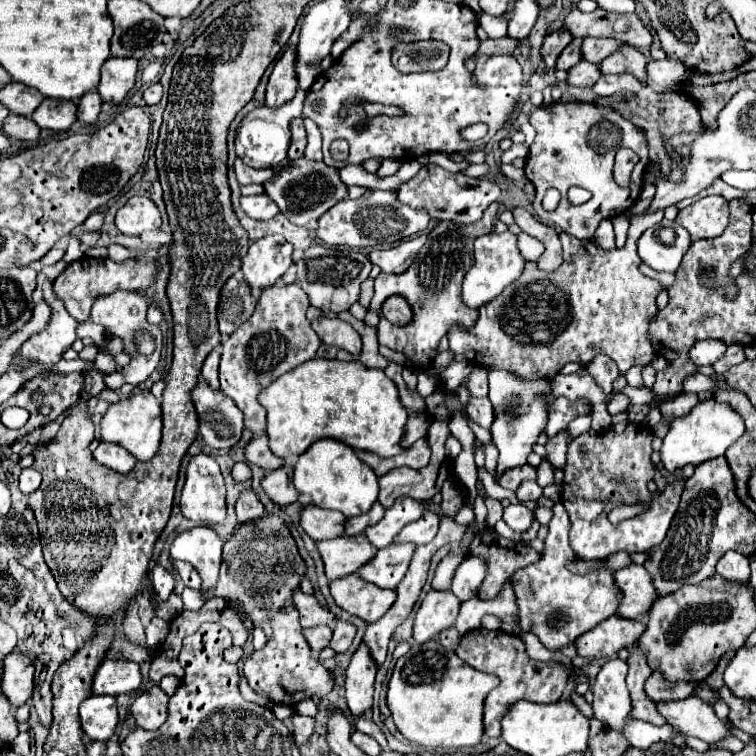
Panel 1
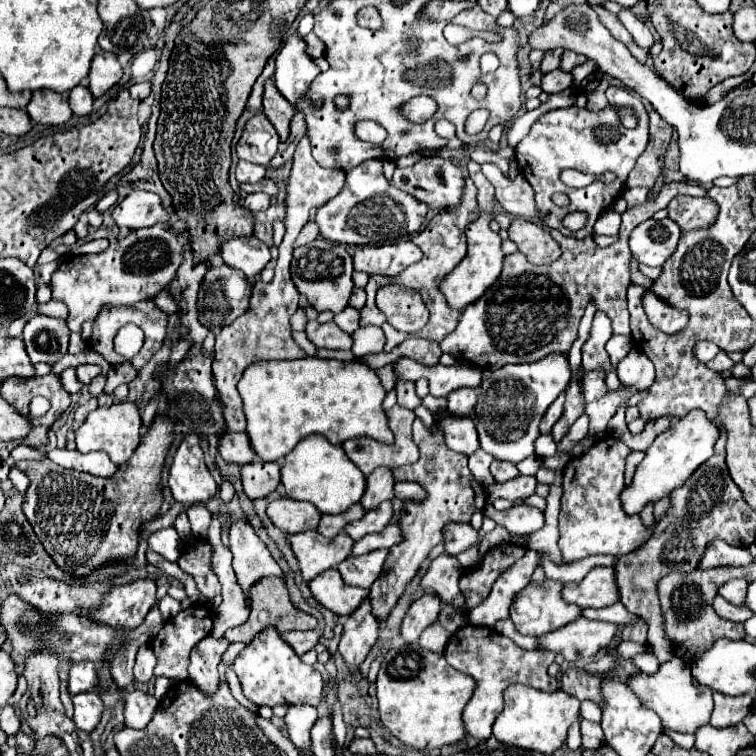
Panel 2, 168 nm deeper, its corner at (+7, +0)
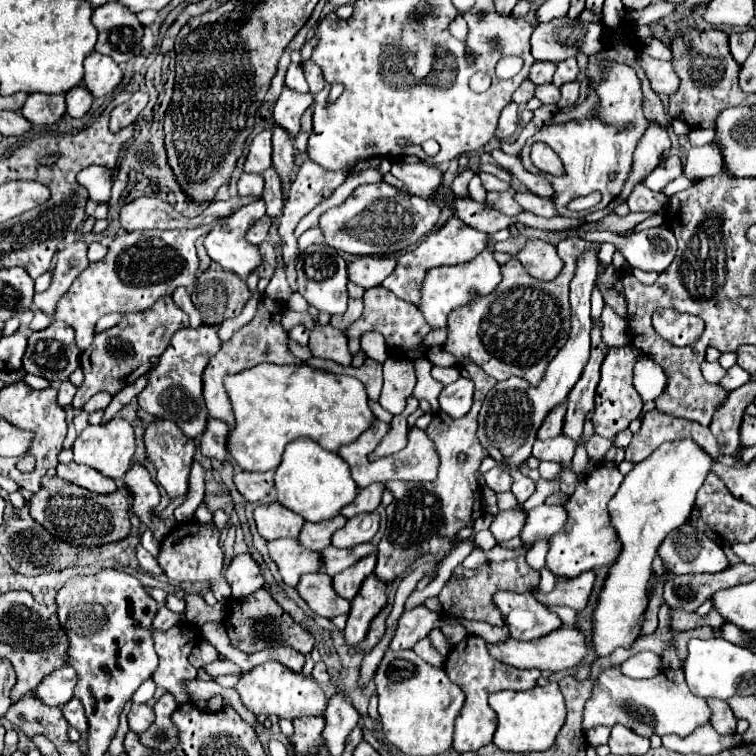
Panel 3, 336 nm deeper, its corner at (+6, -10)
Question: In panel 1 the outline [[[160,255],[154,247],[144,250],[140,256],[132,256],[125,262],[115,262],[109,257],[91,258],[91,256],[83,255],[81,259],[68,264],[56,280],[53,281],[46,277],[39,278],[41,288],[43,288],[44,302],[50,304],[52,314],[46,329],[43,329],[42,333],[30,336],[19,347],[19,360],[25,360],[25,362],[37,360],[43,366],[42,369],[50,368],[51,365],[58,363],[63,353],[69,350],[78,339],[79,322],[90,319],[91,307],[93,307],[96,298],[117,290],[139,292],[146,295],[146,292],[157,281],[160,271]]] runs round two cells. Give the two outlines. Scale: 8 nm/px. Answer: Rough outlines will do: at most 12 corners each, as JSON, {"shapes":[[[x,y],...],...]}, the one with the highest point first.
{"shapes":[[[157,249],[125,262],[83,255],[54,280],[78,322],[117,290],[146,295],[158,278]],[[39,278],[52,308],[42,333],[19,347],[19,360],[42,369],[61,360],[78,339],[76,318],[54,292],[54,281]]]}

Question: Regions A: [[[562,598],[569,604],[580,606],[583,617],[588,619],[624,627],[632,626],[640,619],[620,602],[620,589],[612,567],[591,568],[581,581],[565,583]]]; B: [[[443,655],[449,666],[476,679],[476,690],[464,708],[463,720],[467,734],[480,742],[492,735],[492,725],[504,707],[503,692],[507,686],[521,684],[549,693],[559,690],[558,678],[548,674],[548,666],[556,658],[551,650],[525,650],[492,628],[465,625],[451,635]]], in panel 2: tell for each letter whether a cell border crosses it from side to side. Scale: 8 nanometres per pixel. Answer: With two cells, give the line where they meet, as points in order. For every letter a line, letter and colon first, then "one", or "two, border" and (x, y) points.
A: two, border (619, 602), (606, 607), (582, 608)
B: one

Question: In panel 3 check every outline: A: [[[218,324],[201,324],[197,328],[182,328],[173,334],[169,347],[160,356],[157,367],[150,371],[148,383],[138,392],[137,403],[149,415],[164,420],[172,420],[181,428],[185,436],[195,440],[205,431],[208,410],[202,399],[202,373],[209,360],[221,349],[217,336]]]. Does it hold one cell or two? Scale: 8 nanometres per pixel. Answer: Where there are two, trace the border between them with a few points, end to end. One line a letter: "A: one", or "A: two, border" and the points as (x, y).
A: one

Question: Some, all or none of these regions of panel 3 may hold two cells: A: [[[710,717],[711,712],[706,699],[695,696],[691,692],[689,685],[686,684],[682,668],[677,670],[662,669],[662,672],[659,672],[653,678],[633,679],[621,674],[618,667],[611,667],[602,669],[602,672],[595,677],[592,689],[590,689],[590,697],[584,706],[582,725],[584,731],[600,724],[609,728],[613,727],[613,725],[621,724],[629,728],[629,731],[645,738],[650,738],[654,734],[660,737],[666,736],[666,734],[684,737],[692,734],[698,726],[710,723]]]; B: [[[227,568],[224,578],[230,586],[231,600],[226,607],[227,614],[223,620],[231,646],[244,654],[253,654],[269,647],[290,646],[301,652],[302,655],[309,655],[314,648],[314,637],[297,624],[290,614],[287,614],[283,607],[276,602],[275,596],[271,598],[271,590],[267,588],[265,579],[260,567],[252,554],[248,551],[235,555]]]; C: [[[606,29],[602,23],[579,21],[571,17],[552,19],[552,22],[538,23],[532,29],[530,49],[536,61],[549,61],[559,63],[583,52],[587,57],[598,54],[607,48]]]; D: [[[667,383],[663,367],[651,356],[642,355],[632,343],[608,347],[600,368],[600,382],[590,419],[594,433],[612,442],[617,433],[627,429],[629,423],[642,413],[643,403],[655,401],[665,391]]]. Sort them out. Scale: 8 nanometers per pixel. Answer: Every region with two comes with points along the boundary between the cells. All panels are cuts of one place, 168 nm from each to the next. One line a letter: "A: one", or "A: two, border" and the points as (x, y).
A: one
B: two, border (265, 586), (243, 597), (232, 597)
C: one
D: two, border (641, 354), (634, 362), (631, 382), (642, 403)

